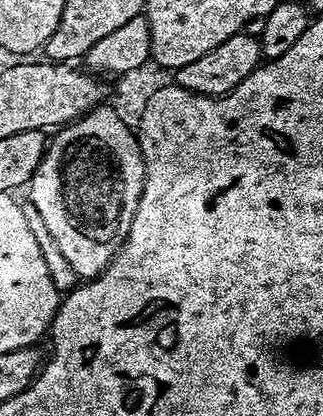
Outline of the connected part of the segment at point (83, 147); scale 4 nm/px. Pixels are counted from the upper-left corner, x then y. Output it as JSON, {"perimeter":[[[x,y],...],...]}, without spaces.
{"perimeter":[[[112,107],[92,109],[84,117],[58,128],[53,135],[52,144],[46,148],[27,190],[37,208],[36,216],[47,225],[51,238],[55,239],[67,263],[78,278],[92,279],[113,262],[131,231],[141,193],[145,189],[145,160],[141,157],[141,145],[137,142],[136,132],[119,119]]]}

